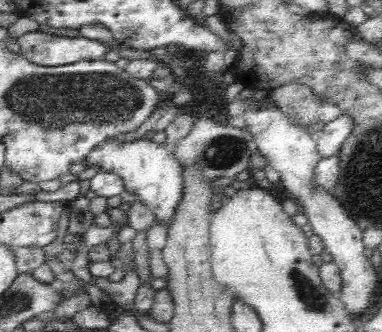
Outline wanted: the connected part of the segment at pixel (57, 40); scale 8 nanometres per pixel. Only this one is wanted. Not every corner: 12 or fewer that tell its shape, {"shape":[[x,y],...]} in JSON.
{"shape":[[38,30],[18,37],[20,54],[42,67],[103,59],[114,45]]}

